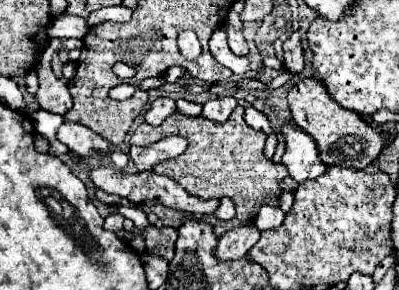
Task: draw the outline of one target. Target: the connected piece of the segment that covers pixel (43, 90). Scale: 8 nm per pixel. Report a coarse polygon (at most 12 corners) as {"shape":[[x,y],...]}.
{"shape":[[75,38],[51,39],[36,66],[36,100],[42,110],[72,108],[68,84],[56,78],[52,55],[64,46],[81,49]]}

